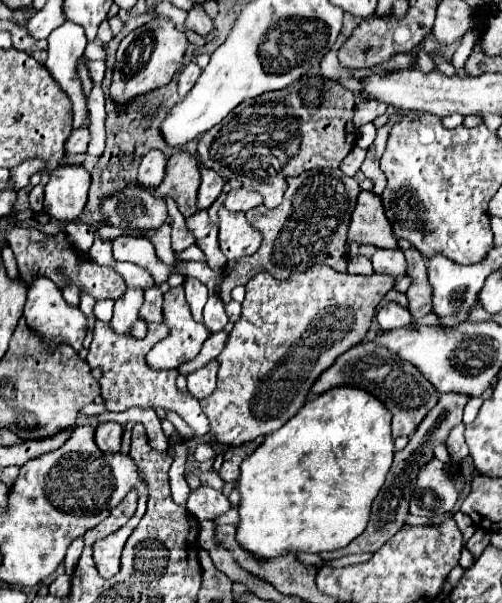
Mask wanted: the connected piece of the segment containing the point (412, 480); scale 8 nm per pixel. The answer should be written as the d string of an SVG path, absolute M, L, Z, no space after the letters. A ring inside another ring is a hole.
M443 393L443 395L439 397L437 407L435 407L435 409L423 419L423 423L417 427L417 431L411 435L407 447L405 447L403 451L397 451L397 453L395 453L393 465L391 465L391 469L389 469L389 473L387 473L387 481L385 481L383 489L381 489L381 493L377 495L377 499L373 501L371 521L369 521L367 529L365 529L357 539L353 539L353 543L349 543L349 547L343 547L343 549L339 549L339 551L333 551L331 557L327 557L327 559L323 559L323 561L335 559L335 557L343 557L343 555L353 555L353 553L375 553L387 539L391 539L391 537L405 525L405 519L407 519L407 515L409 515L409 499L411 499L411 495L413 495L413 487L415 487L415 483L417 483L417 475L419 475L421 467L425 467L425 463L429 463L429 459L435 457L435 455L433 455L435 445L445 445L445 439L449 437L449 431L451 431L455 425L459 425L459 423L463 421L463 407L465 407L467 401L469 401L469 397L467 397L467 395L459 395L459 393Z

